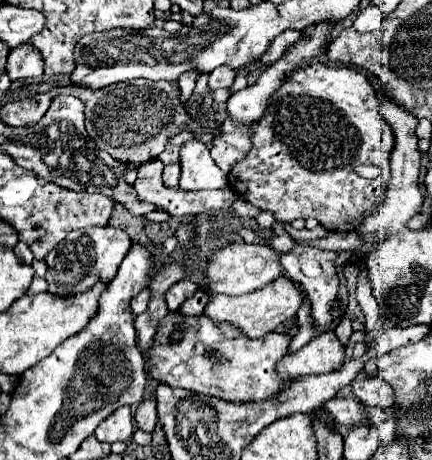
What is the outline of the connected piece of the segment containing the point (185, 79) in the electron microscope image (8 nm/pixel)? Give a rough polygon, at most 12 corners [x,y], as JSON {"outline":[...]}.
{"outline":[[190,70],[178,80],[180,102],[191,97],[199,74]]}

